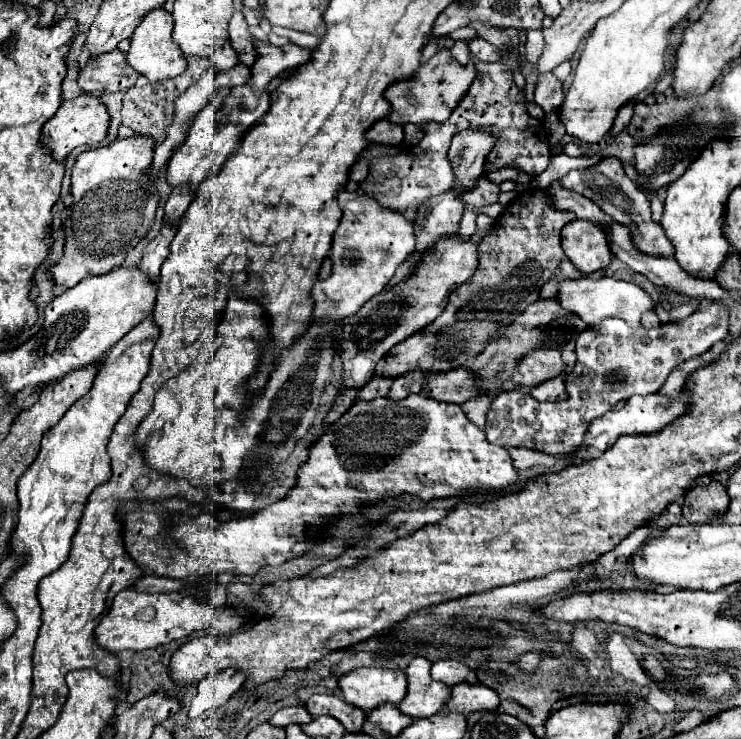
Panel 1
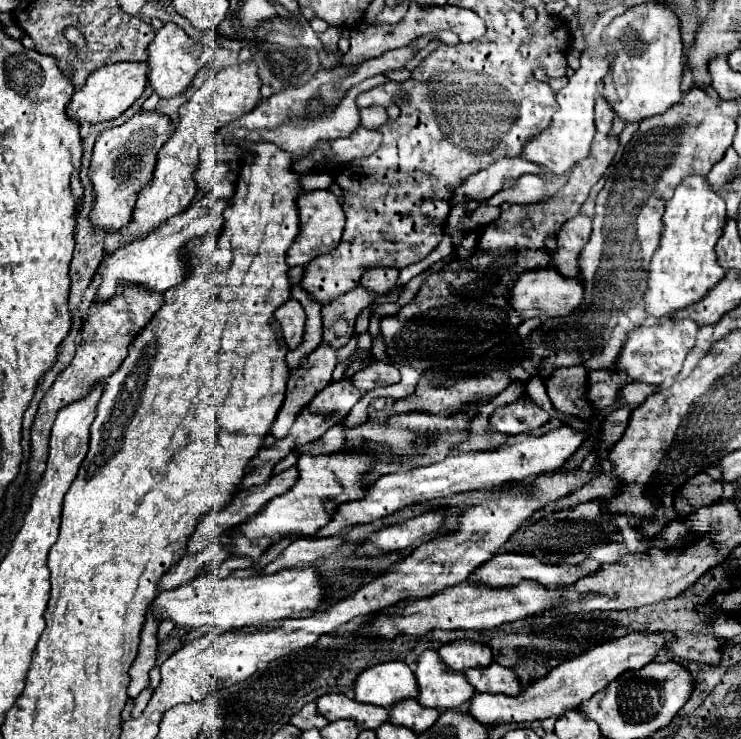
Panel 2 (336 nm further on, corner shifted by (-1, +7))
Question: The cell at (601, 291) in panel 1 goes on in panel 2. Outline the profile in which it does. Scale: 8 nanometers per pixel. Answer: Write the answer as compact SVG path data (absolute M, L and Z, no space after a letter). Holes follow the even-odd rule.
M548 267L548 269L536 269L536 271L520 273L520 277L512 285L510 301L512 301L512 307L524 319L530 319L530 317L540 317L540 319L564 317L564 315L572 313L580 305L580 301L582 301L582 283L576 281L576 279L562 277L552 267Z

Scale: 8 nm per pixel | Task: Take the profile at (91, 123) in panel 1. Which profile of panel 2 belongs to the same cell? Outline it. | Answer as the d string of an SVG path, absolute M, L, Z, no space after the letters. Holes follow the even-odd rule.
M114 63L102 65L92 73L86 85L72 95L68 105L68 117L76 119L78 123L100 123L120 117L128 107L134 105L136 99L142 97L148 83L148 63Z

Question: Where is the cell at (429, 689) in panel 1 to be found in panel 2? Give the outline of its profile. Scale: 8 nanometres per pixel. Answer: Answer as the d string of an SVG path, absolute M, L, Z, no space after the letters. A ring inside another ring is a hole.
M424 651L420 655L416 665L416 681L420 687L418 703L424 707L458 709L476 693L464 673L448 669L436 651Z

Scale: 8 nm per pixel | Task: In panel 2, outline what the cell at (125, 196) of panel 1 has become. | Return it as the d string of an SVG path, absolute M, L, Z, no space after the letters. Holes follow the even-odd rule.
M140 111L124 125L106 129L98 135L90 161L90 181L96 193L90 219L96 227L104 231L120 231L130 223L136 197L142 187L152 179L156 155L160 147L172 137L172 133L174 123L168 115L162 115L158 111Z

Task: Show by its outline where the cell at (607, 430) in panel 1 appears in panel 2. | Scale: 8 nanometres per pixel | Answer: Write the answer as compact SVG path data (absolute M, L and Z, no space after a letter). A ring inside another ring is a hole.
M560 425L552 431L548 431L542 437L518 437L510 445L504 445L504 449L496 451L484 451L484 453L452 453L444 461L436 465L428 465L424 469L412 469L412 471L398 471L380 477L376 483L368 485L368 493L364 493L362 499L348 501L332 513L332 521L316 533L312 539L326 539L334 537L340 531L360 525L360 523L374 523L402 507L408 507L412 503L424 503L440 497L448 497L452 493L462 491L476 491L476 489L492 489L506 481L522 481L526 477L536 477L548 471L560 469L568 457L574 455L574 451L586 441L584 431L576 431L568 425Z

